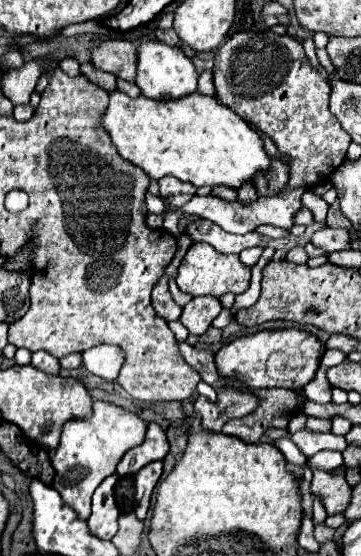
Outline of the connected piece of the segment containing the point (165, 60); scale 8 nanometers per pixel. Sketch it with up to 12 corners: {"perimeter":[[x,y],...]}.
{"perimeter":[[138,46],[136,84],[146,98],[196,92],[198,72],[180,48]]}

